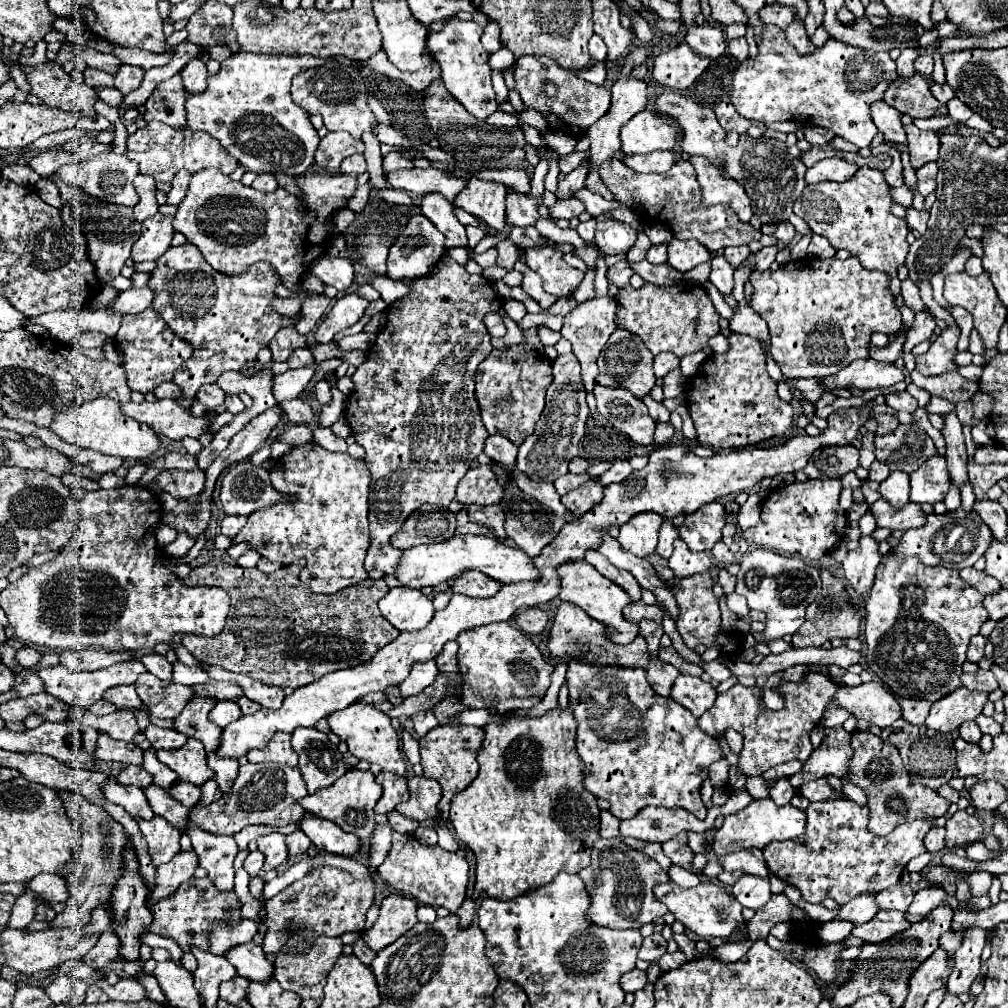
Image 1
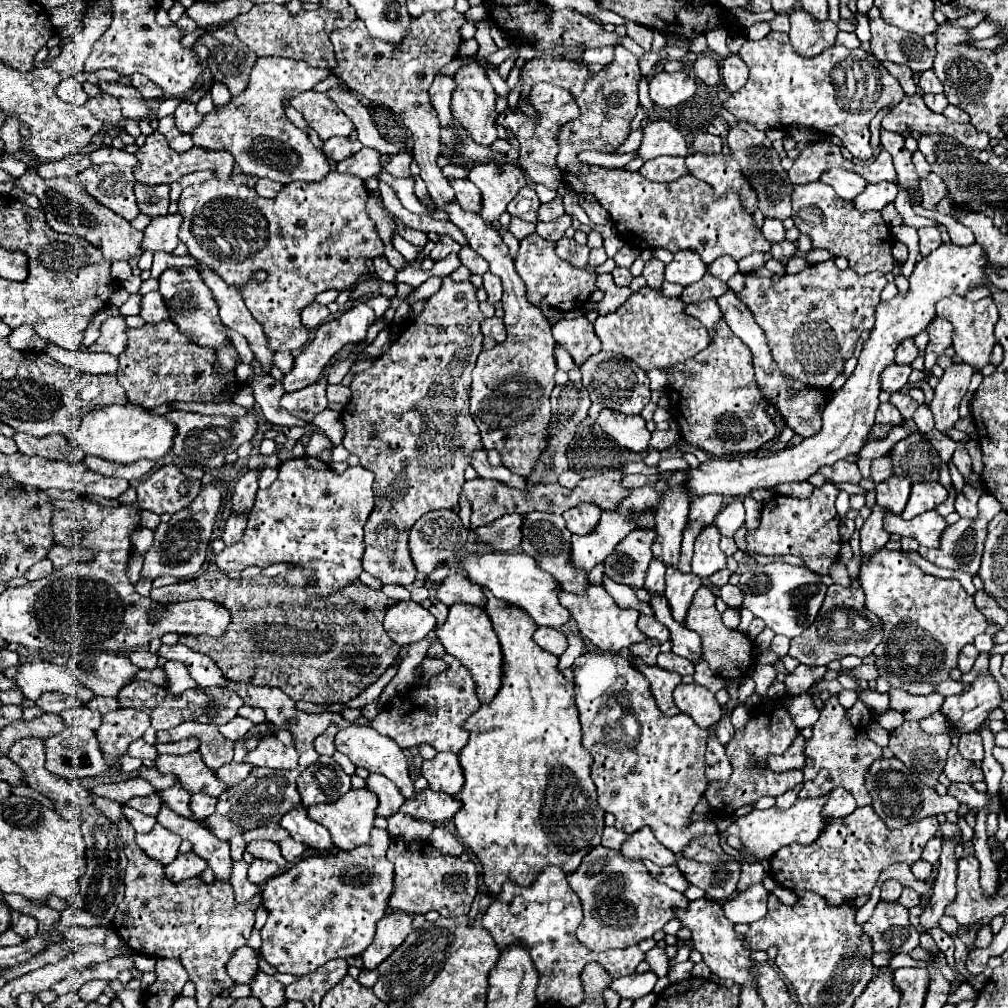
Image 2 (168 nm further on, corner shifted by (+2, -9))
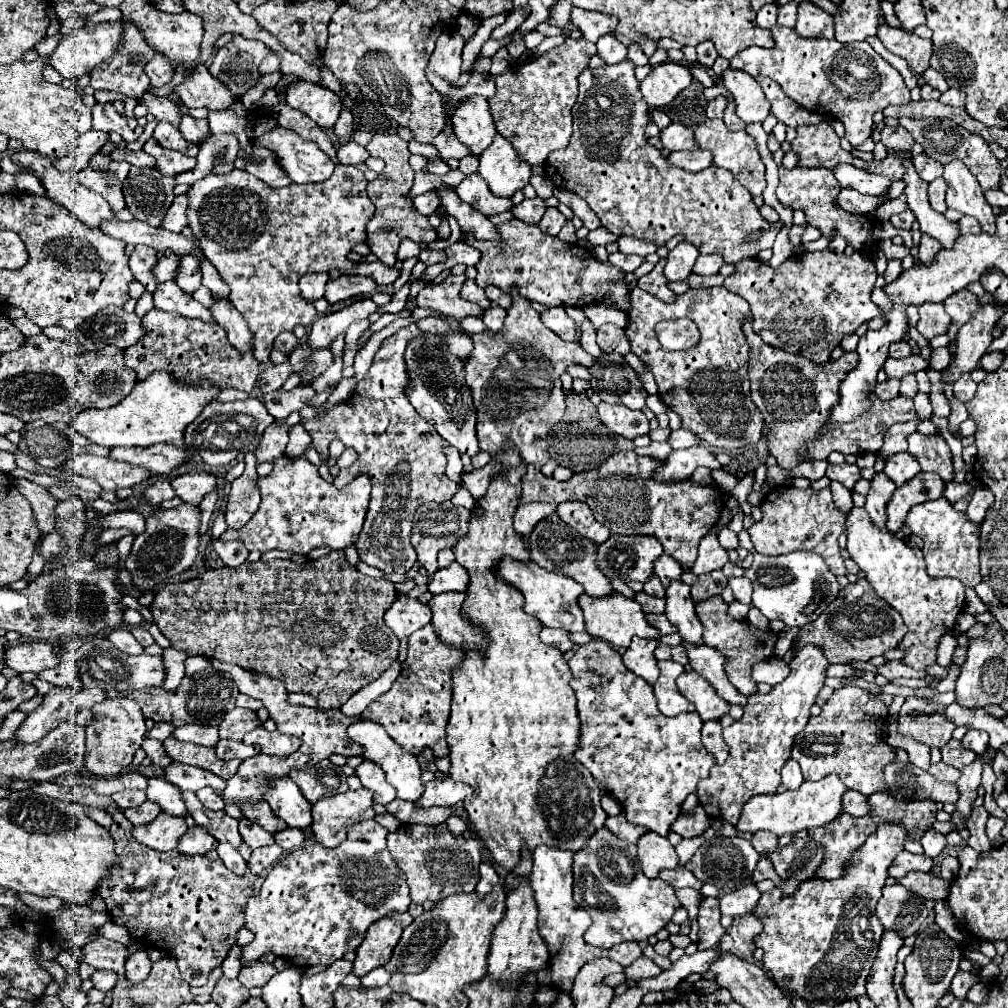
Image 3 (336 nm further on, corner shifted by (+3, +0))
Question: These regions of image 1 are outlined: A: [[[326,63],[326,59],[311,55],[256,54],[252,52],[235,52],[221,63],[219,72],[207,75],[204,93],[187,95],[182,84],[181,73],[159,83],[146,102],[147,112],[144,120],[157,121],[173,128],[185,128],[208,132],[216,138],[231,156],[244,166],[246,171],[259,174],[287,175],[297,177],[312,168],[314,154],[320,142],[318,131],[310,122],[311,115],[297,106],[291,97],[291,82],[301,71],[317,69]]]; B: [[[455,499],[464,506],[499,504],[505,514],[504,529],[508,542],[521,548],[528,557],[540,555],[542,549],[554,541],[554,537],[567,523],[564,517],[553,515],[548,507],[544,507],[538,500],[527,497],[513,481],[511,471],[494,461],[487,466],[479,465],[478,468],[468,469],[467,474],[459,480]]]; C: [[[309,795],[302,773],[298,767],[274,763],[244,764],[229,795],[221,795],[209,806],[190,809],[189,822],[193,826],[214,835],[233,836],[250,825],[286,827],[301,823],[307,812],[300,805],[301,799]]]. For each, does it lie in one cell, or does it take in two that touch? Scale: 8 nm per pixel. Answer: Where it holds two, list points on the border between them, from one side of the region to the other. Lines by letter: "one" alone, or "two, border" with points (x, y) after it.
A: two, border (187, 95), (184, 102), (187, 124)
B: two, border (490, 465), (496, 481), (502, 487), (502, 496), (499, 503)
C: one

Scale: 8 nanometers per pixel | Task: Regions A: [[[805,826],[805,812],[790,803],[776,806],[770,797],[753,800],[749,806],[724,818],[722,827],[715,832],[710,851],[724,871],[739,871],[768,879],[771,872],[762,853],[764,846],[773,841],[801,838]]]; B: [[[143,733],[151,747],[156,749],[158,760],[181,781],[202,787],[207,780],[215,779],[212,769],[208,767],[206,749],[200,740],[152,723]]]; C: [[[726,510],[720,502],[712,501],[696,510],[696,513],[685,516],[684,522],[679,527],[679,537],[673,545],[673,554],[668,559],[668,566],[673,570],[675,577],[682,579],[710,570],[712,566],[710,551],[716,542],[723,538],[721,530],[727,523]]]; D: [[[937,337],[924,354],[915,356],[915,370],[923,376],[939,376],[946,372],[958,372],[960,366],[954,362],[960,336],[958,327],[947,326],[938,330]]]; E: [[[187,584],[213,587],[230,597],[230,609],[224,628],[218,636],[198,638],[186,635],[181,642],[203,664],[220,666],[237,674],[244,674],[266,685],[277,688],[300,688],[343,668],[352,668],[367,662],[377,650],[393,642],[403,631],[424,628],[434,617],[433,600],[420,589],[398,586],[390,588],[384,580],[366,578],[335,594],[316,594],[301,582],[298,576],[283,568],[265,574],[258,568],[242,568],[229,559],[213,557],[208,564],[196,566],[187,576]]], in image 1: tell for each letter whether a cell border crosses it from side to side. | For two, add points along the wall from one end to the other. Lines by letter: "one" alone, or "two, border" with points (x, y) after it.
A: two, border (761, 849), (740, 849), (725, 854), (718, 859)
B: two, border (189, 737), (179, 747), (156, 749)
C: two, border (678, 537), (693, 551), (707, 550), (709, 552)
D: one
E: two, border (390, 588), (377, 602), (377, 608), (400, 631)

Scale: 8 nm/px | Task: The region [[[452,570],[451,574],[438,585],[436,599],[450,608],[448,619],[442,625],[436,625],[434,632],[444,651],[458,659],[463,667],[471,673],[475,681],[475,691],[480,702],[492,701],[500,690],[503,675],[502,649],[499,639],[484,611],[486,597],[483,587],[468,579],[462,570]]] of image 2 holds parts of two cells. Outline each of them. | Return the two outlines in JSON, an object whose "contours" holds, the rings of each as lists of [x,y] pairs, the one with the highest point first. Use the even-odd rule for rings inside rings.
{"contours":[[[[452,570],[451,574],[438,585],[436,599],[449,608],[452,604],[464,603],[483,607],[486,604],[486,597],[483,587],[468,579],[467,574],[462,570]]],[[[464,603],[450,606],[448,619],[433,630],[444,651],[458,659],[463,667],[471,673],[475,681],[475,691],[480,702],[492,701],[500,690],[503,675],[502,649],[499,639],[483,607]]]]}

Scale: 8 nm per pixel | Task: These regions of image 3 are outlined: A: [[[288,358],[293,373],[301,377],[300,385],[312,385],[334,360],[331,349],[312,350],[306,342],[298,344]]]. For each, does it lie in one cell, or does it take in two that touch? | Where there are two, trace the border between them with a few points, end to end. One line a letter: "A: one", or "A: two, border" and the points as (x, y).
A: one

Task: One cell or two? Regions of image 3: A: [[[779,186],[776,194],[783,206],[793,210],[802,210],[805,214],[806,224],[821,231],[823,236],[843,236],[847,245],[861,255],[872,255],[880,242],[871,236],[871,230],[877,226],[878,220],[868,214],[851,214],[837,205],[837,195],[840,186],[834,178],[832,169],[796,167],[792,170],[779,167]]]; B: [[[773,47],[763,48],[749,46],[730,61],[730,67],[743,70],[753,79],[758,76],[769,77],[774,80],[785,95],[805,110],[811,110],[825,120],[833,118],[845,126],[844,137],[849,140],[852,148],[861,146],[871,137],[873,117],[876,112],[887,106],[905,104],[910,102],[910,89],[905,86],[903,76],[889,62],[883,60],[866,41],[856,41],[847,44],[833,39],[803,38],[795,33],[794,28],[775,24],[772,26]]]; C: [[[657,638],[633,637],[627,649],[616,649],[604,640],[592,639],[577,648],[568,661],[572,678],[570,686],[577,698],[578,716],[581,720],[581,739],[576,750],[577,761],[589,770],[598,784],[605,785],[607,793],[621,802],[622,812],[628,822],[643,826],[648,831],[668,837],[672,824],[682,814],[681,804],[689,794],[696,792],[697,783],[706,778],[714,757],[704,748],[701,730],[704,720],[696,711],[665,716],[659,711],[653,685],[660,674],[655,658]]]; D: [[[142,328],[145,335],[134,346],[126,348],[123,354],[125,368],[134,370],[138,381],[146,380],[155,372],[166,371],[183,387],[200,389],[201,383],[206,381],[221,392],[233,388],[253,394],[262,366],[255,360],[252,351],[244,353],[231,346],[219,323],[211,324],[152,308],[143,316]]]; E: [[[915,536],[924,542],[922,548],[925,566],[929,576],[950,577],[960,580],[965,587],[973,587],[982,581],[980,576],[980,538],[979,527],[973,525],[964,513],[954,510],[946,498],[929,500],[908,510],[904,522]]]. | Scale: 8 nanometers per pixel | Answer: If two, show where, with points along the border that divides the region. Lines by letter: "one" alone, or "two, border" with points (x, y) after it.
A: one
B: one
C: two, border (622, 650), (622, 661), (635, 674), (643, 677), (652, 685)
D: one
E: one

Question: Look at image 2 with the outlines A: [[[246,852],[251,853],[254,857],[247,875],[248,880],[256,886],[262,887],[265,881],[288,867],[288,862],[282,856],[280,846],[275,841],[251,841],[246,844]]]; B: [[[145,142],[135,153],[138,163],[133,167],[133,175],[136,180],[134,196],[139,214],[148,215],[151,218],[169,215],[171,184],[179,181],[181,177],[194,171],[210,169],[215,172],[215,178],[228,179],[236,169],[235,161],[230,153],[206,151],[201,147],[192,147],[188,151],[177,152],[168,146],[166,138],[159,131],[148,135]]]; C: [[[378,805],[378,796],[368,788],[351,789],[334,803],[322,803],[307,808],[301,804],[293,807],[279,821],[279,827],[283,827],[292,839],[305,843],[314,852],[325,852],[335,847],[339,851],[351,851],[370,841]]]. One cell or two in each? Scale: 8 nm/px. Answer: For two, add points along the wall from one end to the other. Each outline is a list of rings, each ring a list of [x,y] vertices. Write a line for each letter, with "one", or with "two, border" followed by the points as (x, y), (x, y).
A: two, border (254, 858), (272, 861), (280, 869)
B: two, border (136, 181), (150, 185), (162, 183), (170, 185)
C: two, border (307, 808), (306, 813), (327, 830), (334, 847)

